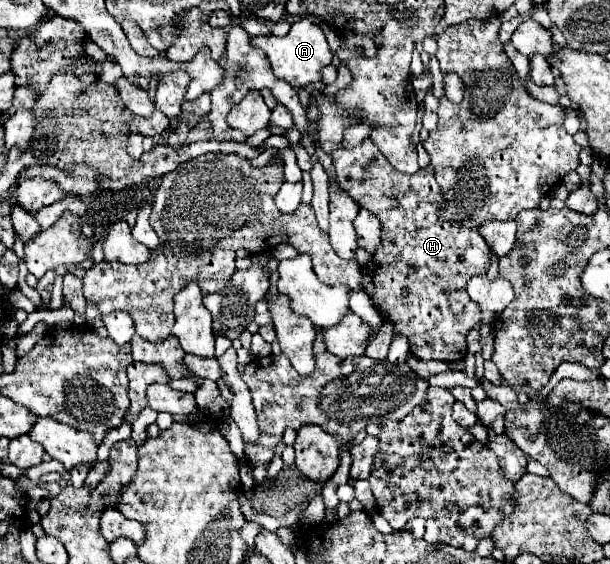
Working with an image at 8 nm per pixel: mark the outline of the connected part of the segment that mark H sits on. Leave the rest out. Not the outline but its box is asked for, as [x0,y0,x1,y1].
[332,140,490,362]

